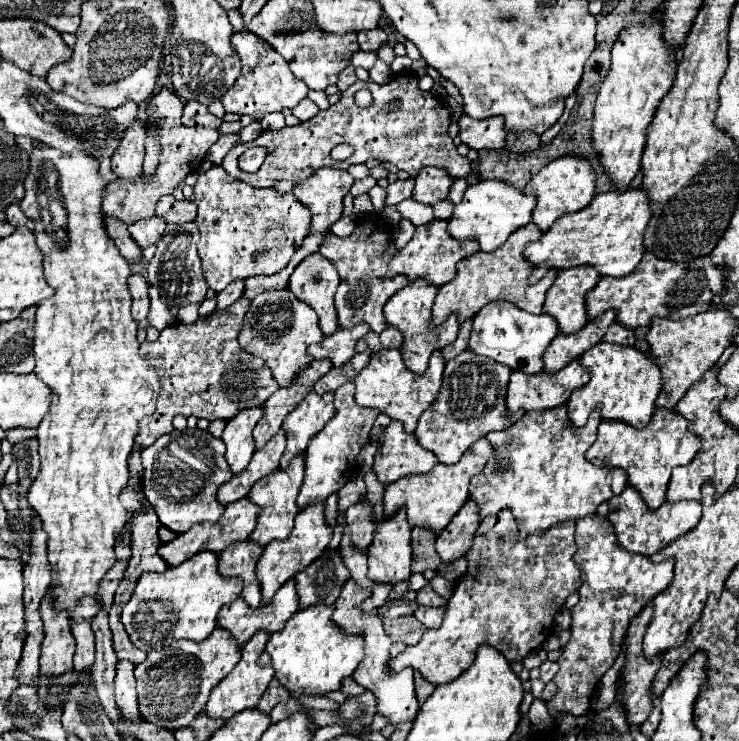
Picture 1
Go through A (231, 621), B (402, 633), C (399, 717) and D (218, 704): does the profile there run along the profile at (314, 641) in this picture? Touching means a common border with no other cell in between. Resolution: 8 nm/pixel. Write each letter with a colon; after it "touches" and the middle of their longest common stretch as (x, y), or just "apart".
A: touches (285, 622)
B: apart
C: touches (349, 633)
D: touches (267, 664)

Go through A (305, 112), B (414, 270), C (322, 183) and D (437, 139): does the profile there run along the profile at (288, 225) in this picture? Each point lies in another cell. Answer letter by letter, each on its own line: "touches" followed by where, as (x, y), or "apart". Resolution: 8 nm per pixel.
A: apart
B: apart
C: touches (305, 207)
D: touches (242, 179)

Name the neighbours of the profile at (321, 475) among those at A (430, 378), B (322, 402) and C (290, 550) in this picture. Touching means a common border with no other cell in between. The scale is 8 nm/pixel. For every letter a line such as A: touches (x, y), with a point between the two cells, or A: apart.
A: touches (359, 404)
B: touches (325, 424)
C: touches (312, 503)

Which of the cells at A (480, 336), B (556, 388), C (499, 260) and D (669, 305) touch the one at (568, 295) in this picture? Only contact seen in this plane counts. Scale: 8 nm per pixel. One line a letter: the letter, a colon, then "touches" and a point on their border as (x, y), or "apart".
A: touches (554, 319)
B: apart
C: touches (547, 290)
D: touches (586, 298)

